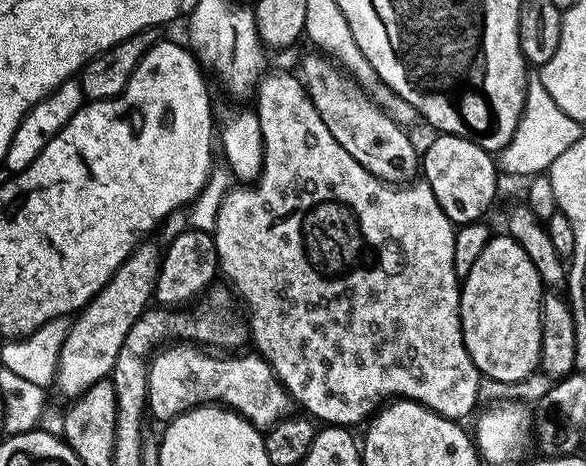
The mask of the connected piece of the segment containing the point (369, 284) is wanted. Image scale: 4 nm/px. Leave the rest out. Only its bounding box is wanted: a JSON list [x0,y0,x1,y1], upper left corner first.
[211,72,483,426]

